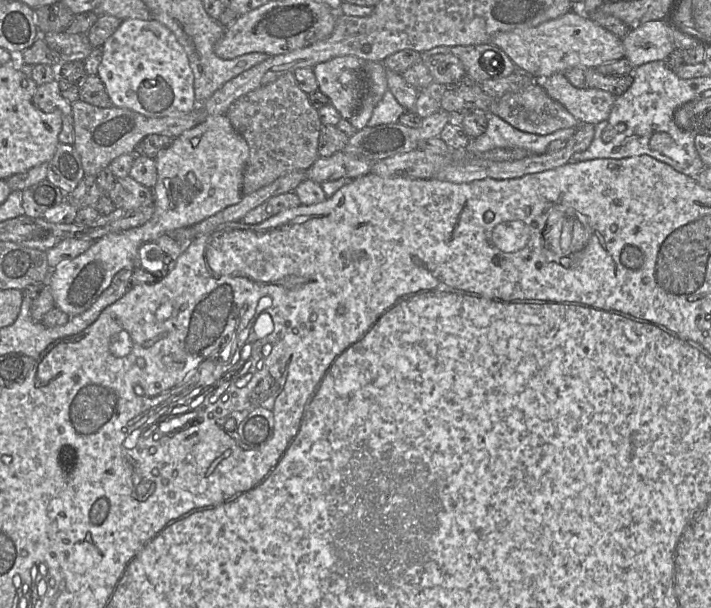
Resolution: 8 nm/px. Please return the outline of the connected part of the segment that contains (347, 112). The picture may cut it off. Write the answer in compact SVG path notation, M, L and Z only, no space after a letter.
M352 55L338 56L313 67L318 89L324 93L342 118L350 119L359 109L366 91L365 61Z

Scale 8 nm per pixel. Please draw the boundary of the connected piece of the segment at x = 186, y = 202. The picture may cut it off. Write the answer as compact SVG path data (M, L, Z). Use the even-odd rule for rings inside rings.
M226 114L207 116L198 125L175 137L169 147L156 157L158 179L153 188L154 214L149 219L154 231L166 234L188 228L240 202L243 197L243 175L248 157L247 141L235 130Z

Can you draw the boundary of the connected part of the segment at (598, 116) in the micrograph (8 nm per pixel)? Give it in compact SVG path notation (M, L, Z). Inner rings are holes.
M553 74L542 80L536 80L546 93L563 105L577 121L596 125L606 120L613 108L616 97L596 88L576 88L564 74Z

